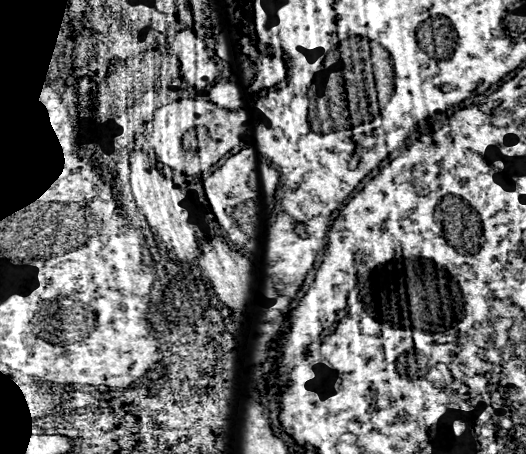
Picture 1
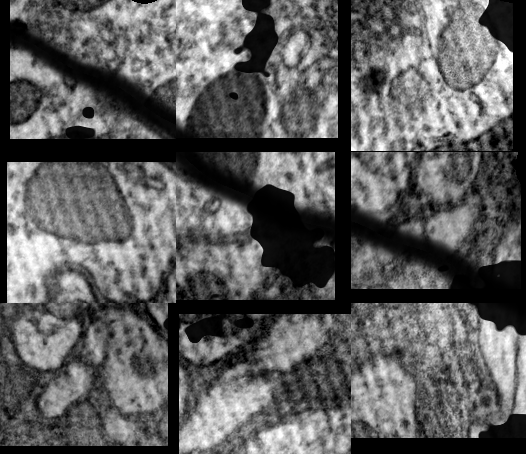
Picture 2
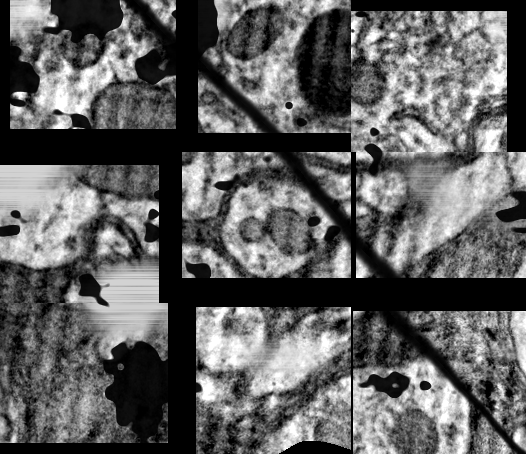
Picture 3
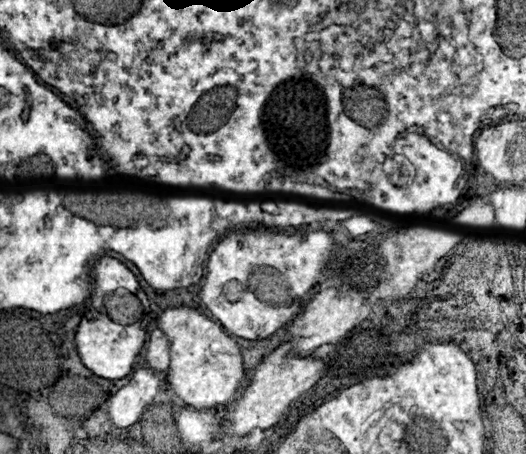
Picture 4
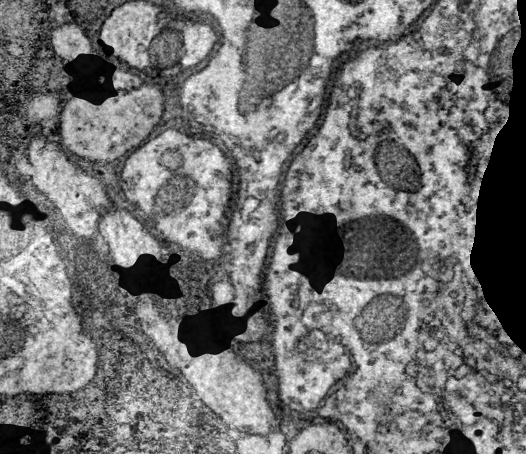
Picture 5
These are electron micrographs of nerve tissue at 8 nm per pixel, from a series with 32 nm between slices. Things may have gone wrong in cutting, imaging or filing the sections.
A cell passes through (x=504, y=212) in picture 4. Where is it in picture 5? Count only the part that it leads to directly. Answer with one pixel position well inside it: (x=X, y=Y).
(x=266, y=453)

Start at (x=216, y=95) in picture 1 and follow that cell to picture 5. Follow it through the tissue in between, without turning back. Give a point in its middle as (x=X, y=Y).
(x=118, y=80)

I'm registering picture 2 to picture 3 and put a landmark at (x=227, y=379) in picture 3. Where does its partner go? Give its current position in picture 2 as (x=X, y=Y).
(x=137, y=419)

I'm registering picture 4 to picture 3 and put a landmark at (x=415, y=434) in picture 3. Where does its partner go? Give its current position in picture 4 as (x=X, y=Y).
(x=424, y=438)

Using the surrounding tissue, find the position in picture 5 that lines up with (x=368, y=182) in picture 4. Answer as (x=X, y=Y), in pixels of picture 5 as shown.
(x=304, y=314)

